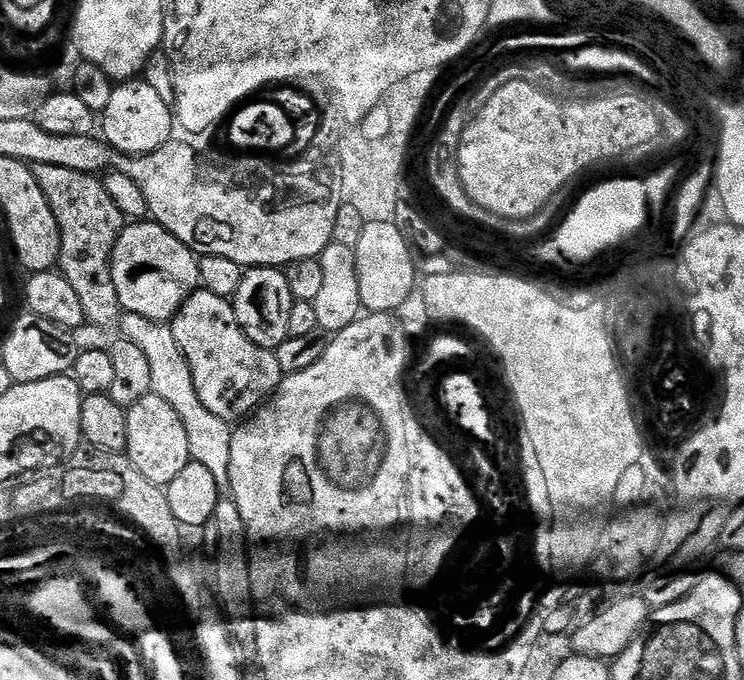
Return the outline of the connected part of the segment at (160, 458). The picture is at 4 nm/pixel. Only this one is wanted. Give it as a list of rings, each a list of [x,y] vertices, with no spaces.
[[[149,394],[146,398],[138,398],[134,406],[126,409],[126,453],[128,461],[146,478],[154,482],[154,486],[167,489],[175,476],[192,461],[190,442],[186,439],[186,426],[182,426],[182,418],[178,418],[178,410],[166,402],[166,398],[158,398]]]

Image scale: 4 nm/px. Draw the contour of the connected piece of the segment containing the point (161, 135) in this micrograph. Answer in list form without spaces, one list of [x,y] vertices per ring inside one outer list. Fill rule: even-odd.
[[[142,78],[117,83],[110,94],[110,102],[102,113],[102,139],[109,148],[125,156],[149,156],[173,139],[174,108],[162,102],[159,94]]]

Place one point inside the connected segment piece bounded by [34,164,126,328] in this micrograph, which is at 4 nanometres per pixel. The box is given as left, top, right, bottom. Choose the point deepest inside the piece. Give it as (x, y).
(89, 223)

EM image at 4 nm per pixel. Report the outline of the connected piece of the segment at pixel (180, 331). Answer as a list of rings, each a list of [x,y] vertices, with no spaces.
[[[197,289],[180,307],[170,327],[190,366],[198,398],[206,410],[229,424],[239,423],[250,416],[283,380],[284,373],[275,351],[246,338],[245,332],[238,326],[231,301],[225,296]]]

